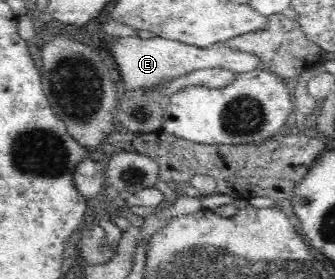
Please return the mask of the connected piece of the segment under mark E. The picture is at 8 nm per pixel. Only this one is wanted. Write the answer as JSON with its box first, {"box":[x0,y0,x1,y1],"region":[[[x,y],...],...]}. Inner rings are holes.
{"box":[106,36,261,91],"region":[[[133,36],[116,38],[106,47],[111,53],[112,61],[117,64],[126,91],[133,91],[137,88],[149,91],[156,85],[167,83],[181,74],[201,68],[224,68],[236,73],[247,73],[261,68],[260,58],[256,55],[231,49],[225,43],[216,43],[206,48],[200,48],[162,37],[142,39]]]}

